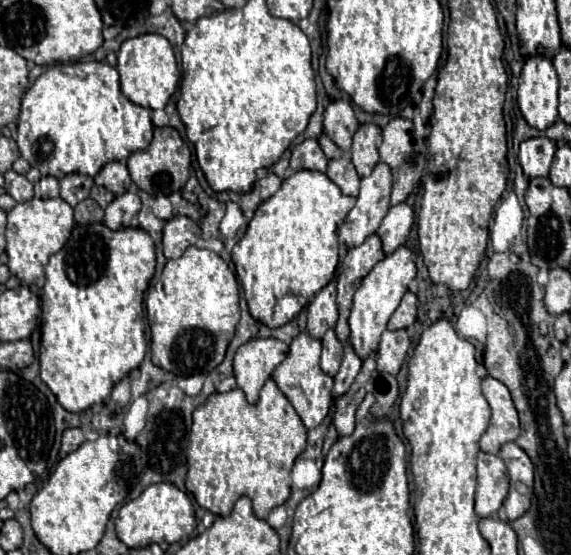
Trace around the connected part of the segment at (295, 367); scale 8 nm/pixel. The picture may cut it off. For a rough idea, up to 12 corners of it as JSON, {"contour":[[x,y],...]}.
{"contour":[[302,332],[272,376],[316,428],[332,404],[320,340]]}

